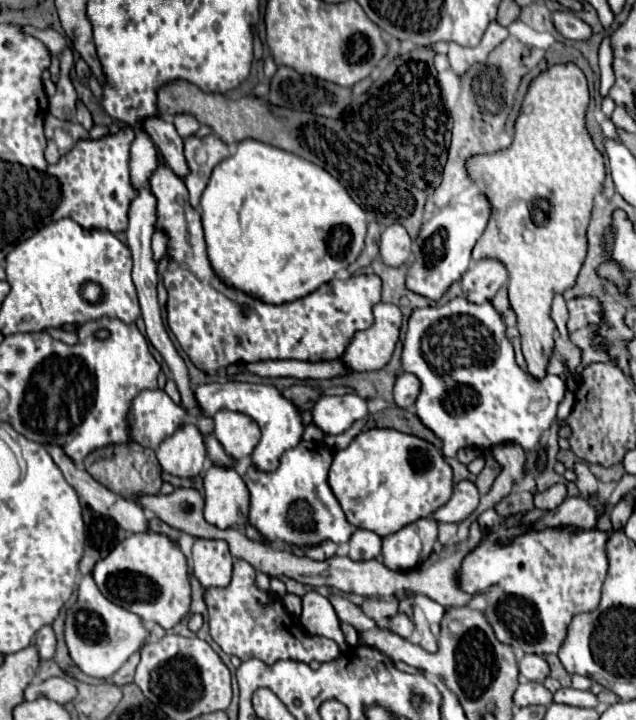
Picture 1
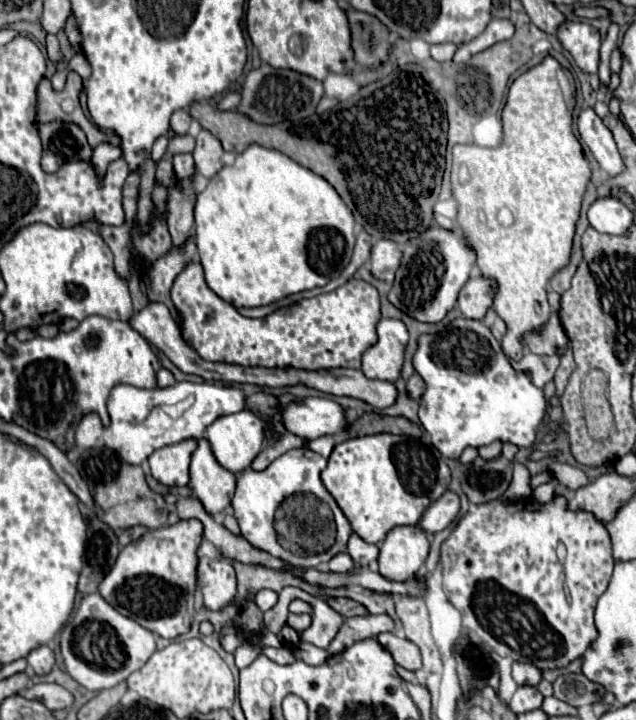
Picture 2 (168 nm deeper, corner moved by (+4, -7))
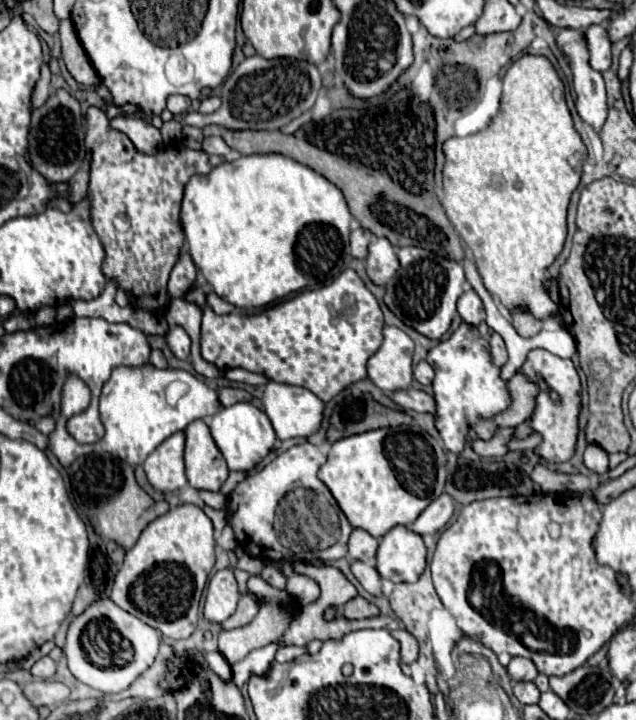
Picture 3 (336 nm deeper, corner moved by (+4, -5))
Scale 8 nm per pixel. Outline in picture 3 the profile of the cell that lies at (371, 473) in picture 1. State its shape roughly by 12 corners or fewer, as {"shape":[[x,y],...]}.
{"shape":[[398,426],[336,440],[318,478],[382,538],[442,494],[436,438]]}

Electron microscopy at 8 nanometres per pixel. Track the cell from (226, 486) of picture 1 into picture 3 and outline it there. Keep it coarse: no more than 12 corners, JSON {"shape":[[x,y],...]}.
{"shape":[[204,420],[184,430],[186,478],[218,492],[228,466]]}

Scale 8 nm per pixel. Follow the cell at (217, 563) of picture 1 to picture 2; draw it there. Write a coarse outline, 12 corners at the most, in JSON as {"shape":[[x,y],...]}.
{"shape":[[226,558],[198,560],[198,588],[208,610],[236,596],[236,572]]}

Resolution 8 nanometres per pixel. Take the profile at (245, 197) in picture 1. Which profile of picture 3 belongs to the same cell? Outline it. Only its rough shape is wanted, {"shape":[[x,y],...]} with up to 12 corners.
{"shape":[[282,154],[192,176],[180,222],[212,290],[258,308],[330,284],[344,194]]}

